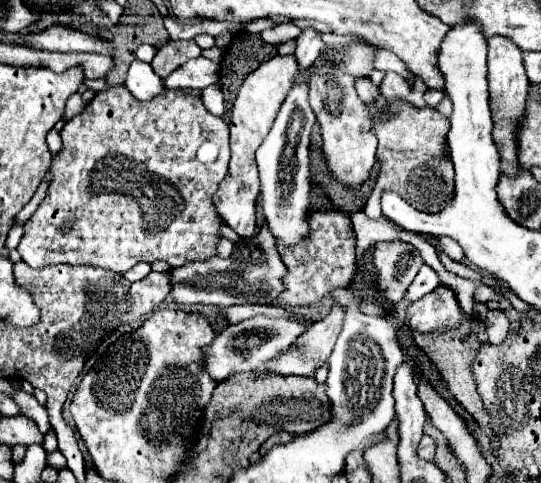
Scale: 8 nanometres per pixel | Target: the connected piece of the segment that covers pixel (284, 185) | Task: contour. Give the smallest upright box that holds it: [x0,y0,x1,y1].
[257,26,325,244]

